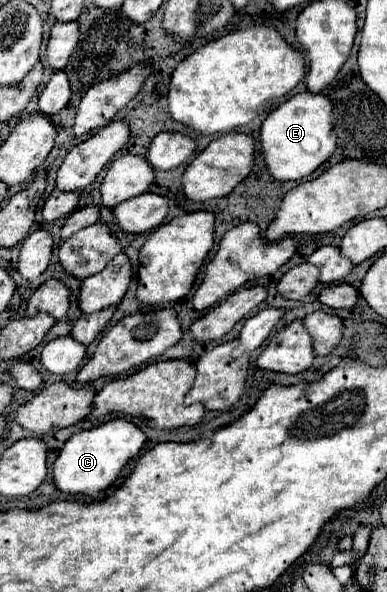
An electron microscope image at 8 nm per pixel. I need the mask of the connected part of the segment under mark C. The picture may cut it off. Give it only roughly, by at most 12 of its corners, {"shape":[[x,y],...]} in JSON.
{"shape":[[127,420],[77,432],[53,464],[59,492],[95,500],[137,458]]}

